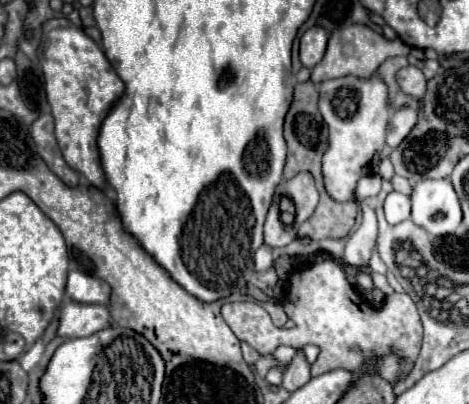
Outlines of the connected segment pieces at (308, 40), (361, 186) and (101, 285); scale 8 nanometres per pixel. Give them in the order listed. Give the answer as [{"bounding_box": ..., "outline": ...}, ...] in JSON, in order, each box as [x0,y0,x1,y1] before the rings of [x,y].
[{"bounding_box":[301,27,327,69],"outline":[[[311,27],[301,37],[301,63],[307,69],[313,69],[327,49],[327,33],[321,27]]]},{"bounding_box":[355,175,381,199],"outline":[[[365,175],[355,189],[355,199],[365,199],[365,197],[375,197],[381,191],[381,177],[379,175]]]},{"bounding_box":[67,271,111,305],"outline":[[[71,271],[67,277],[67,295],[79,303],[109,305],[111,287],[103,279],[85,275],[81,271]]]}]

